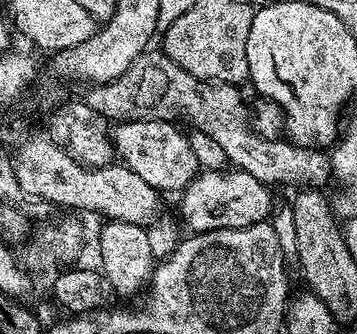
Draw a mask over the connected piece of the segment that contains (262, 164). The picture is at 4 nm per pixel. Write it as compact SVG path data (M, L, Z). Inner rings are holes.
M149 49L138 56L130 68L113 82L89 85L86 101L94 112L113 123L137 122L138 120L158 120L179 123L185 118L193 130L206 132L226 152L229 163L235 169L245 170L254 180L272 188L292 186L300 188L307 184L320 188L332 176L332 163L323 149L308 150L288 140L263 138L250 125L250 106L240 95L241 87L236 84L216 85L203 82L190 72L178 68L174 60L164 55L163 49ZM276 185L276 186L275 186Z

